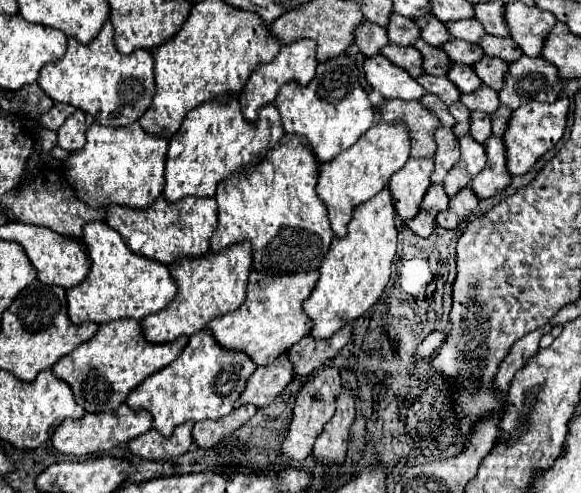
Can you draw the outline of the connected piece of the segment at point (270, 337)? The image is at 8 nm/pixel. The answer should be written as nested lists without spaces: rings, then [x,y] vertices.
[[[317,271],[285,277],[259,277],[259,273],[251,273],[245,303],[237,311],[213,319],[207,329],[223,349],[241,351],[251,357],[255,365],[271,365],[309,333],[309,317],[305,317],[301,303],[311,295],[317,277]]]

